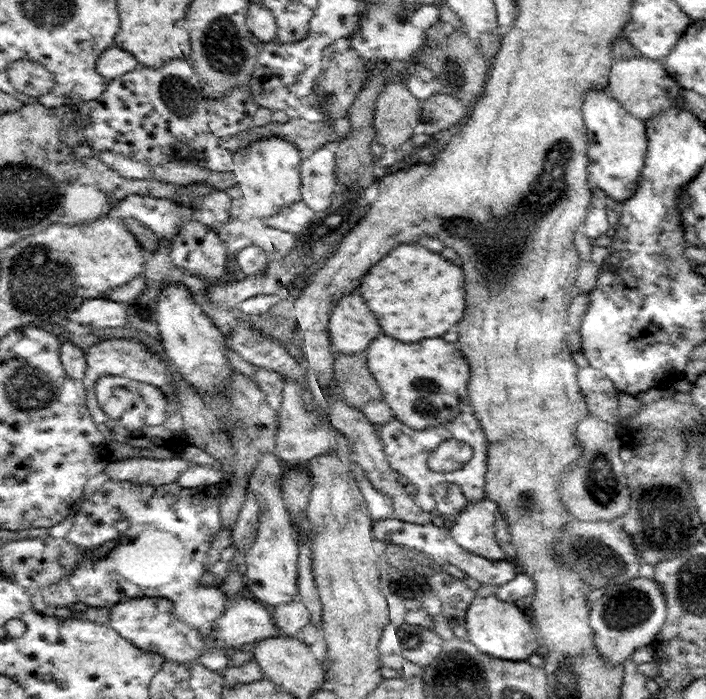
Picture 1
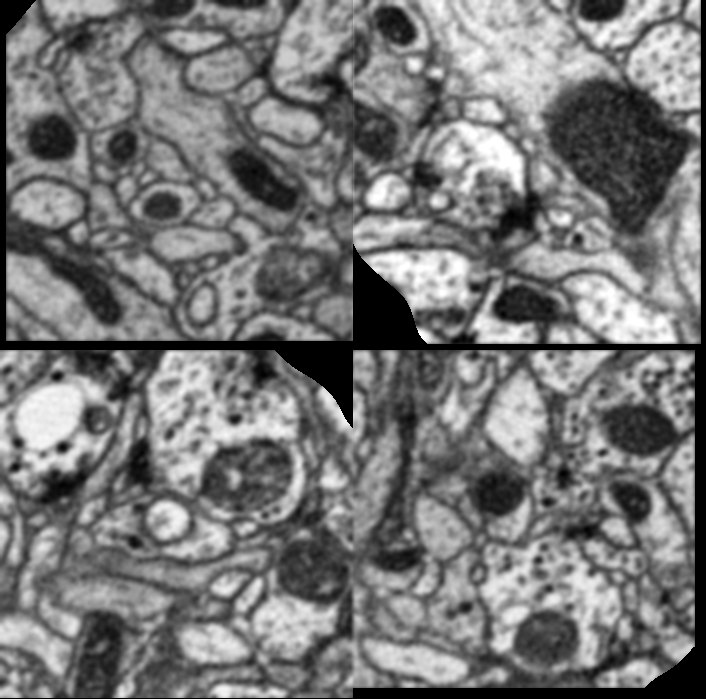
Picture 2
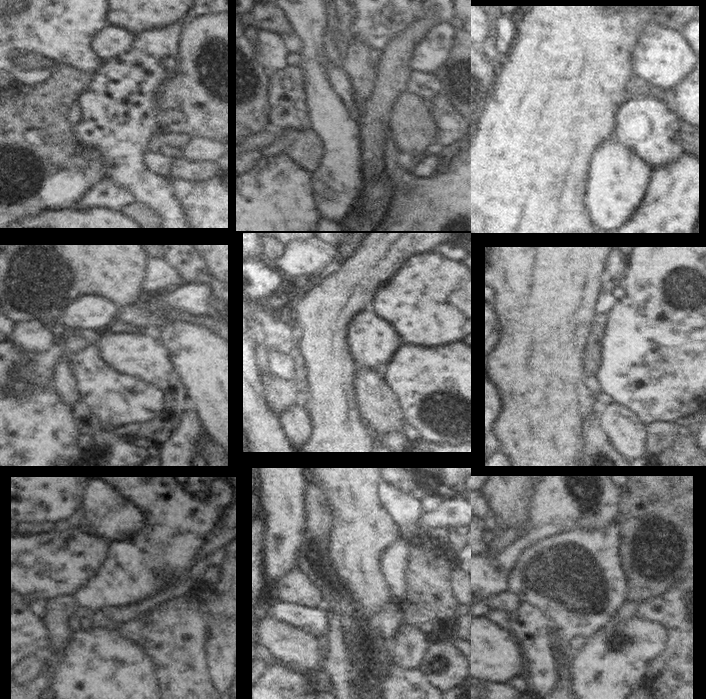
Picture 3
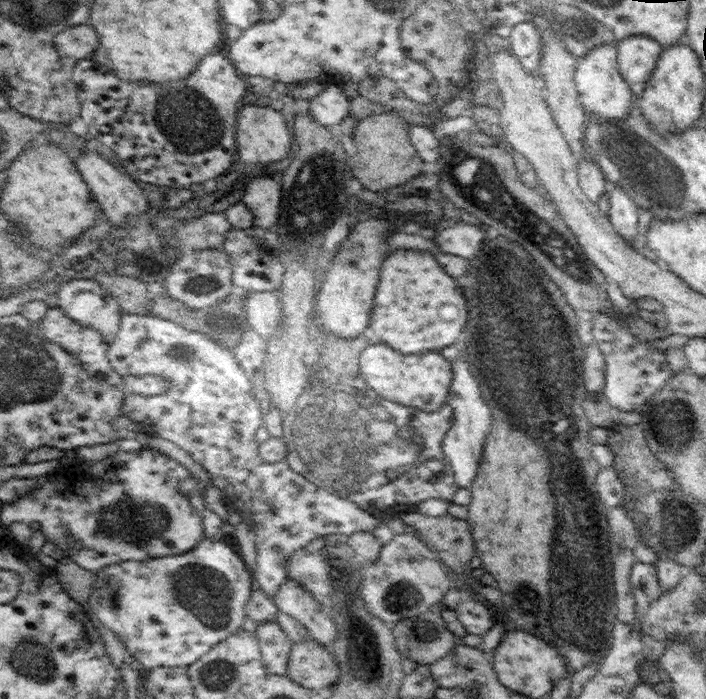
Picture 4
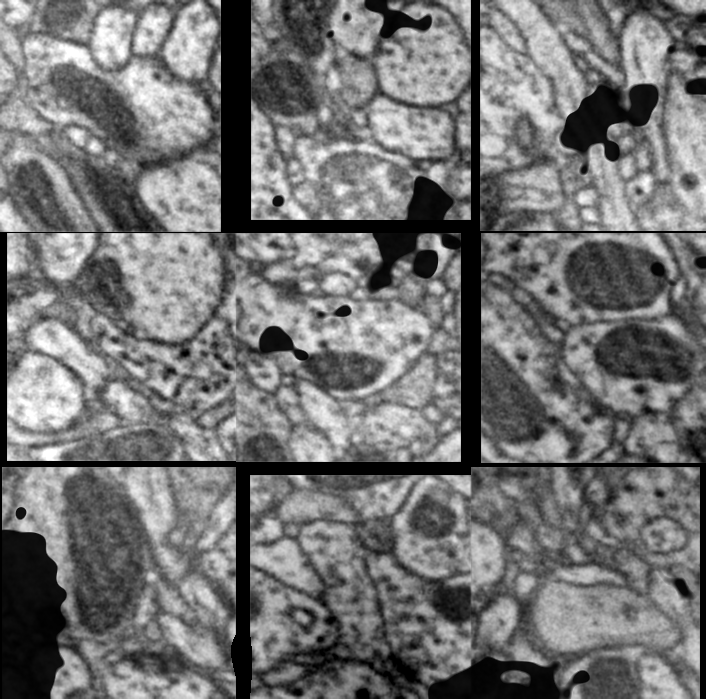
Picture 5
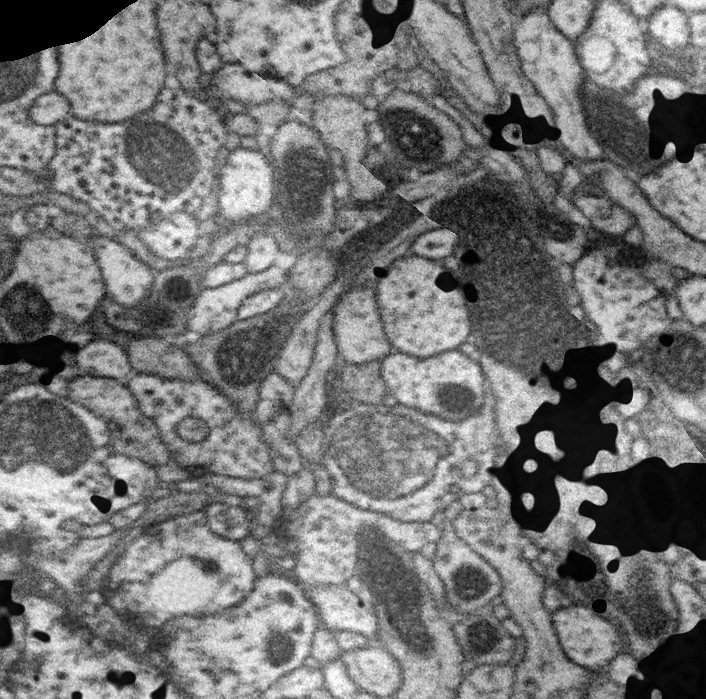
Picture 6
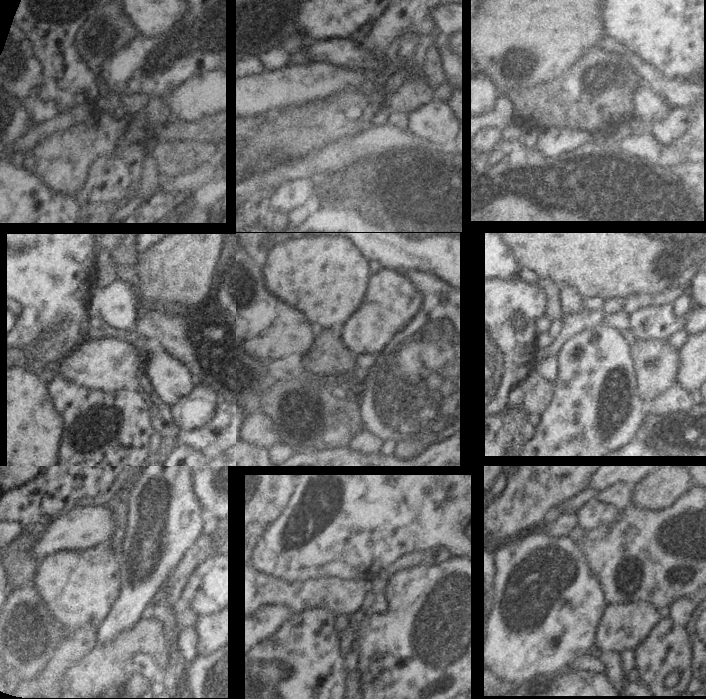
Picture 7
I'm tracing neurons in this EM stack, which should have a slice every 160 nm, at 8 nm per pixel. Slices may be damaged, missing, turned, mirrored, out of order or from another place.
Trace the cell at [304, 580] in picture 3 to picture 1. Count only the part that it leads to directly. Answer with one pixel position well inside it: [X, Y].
[291, 618]

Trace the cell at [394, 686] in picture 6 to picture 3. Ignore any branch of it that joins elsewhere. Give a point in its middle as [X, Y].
[292, 646]

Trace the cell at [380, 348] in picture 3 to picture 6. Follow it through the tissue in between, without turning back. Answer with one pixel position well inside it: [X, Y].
[357, 326]

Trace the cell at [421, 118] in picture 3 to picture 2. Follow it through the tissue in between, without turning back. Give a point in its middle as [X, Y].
[440, 529]

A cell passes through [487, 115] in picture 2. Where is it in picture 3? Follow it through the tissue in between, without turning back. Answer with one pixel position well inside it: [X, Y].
[627, 433]

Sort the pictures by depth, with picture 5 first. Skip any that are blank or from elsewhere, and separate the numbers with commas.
5, 7, 4, 6, 2, 1, 3

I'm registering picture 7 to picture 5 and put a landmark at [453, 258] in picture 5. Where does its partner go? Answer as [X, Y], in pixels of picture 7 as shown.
[542, 283]

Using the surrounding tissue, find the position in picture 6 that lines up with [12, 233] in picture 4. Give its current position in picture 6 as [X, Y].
[11, 307]

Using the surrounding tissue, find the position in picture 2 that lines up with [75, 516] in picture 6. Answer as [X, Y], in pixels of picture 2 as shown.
[183, 423]

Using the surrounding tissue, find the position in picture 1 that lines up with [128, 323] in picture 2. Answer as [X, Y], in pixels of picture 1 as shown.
[517, 490]

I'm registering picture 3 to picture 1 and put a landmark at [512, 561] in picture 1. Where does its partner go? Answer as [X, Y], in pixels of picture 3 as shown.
[504, 587]

